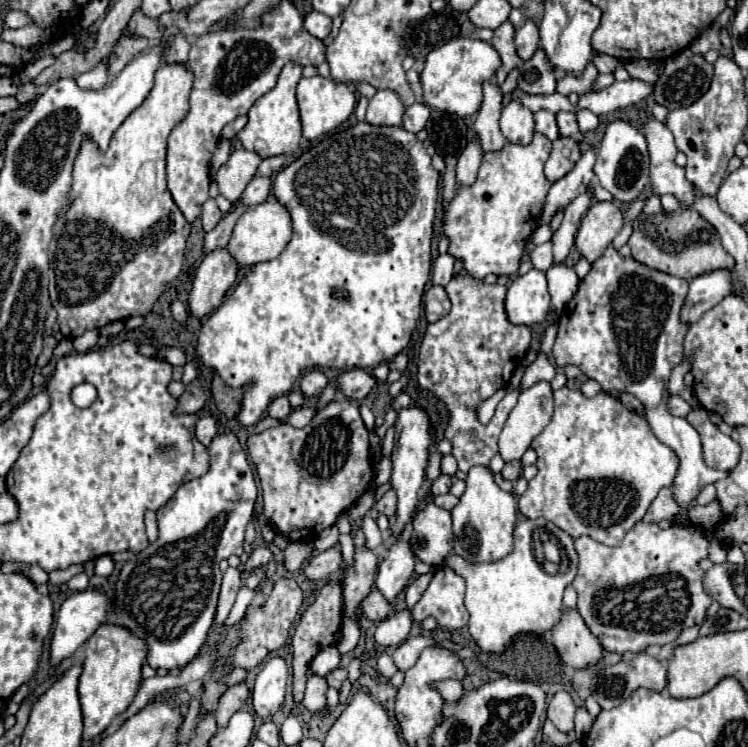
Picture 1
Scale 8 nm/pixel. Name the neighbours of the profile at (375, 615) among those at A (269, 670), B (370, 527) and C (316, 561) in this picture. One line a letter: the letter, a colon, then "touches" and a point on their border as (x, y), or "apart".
A: apart
B: apart
C: apart

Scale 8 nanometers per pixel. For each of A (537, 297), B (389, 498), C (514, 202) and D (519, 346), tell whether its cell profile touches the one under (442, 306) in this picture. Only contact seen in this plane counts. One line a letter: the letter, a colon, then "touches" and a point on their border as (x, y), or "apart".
A: apart
B: apart
C: apart
D: touches (449, 309)

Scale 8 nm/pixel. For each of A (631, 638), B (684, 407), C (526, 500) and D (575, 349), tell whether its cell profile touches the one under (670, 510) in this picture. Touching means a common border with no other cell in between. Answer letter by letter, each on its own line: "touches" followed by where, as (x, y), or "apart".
A: touches (651, 522)
B: apart
C: touches (653, 500)
D: touches (676, 500)

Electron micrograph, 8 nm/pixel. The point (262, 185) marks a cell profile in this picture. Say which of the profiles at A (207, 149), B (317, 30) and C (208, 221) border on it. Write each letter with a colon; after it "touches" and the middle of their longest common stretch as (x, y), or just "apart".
A: apart
B: apart
C: apart

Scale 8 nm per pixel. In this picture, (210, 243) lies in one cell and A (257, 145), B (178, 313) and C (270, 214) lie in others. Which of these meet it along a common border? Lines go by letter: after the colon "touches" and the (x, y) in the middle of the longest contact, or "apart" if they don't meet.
A: apart
B: apart
C: touches (233, 226)

